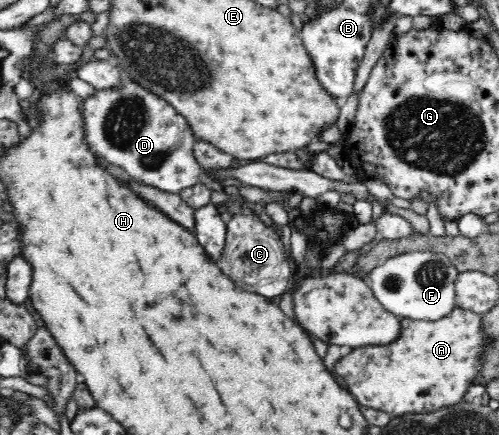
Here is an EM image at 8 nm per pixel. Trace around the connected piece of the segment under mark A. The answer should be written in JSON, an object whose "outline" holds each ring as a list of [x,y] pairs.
{"outline":[[[454,307],[447,316],[442,316],[439,320],[411,320],[401,319],[399,317],[399,336],[397,340],[391,340],[389,344],[367,344],[365,346],[346,349],[341,353],[341,357],[334,363],[333,370],[337,376],[341,376],[347,384],[346,388],[353,392],[357,402],[363,407],[372,408],[375,410],[382,410],[383,412],[391,412],[395,417],[401,415],[417,415],[427,412],[433,412],[445,405],[453,405],[460,401],[462,395],[469,386],[469,378],[473,376],[474,365],[477,364],[477,352],[481,349],[481,315],[473,311],[461,310]]]}

